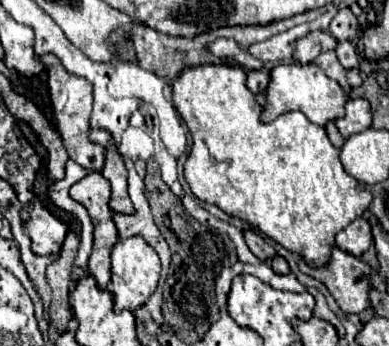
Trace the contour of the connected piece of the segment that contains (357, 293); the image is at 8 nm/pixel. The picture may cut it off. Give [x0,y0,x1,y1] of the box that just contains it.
[298,247,372,313]

